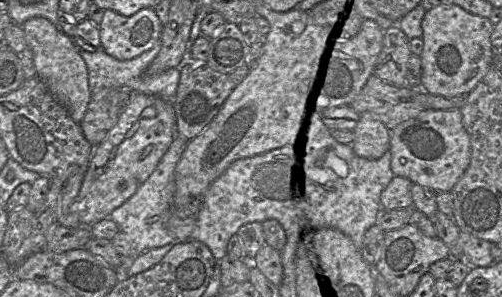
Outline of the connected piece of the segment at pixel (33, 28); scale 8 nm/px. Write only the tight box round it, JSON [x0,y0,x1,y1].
[22,17,91,123]

